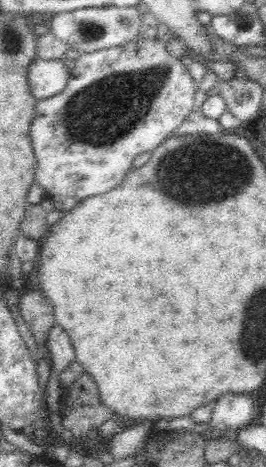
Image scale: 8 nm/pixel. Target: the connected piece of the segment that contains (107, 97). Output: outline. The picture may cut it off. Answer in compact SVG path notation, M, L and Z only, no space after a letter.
M135 37L133 40L124 42L121 46L102 48L101 50L80 53L74 60L74 66L69 70L67 84L60 94L44 100L38 100L35 106L35 118L30 126L31 145L36 158L34 181L37 181L44 190L45 198L49 199L57 210L70 211L79 201L97 194L105 194L107 190L113 190L121 178L131 170L133 159L138 154L151 152L158 144L161 144L171 135L180 124L195 111L194 97L198 90L198 84L188 71L188 67L181 62L179 57L172 56L167 51L167 39Z

